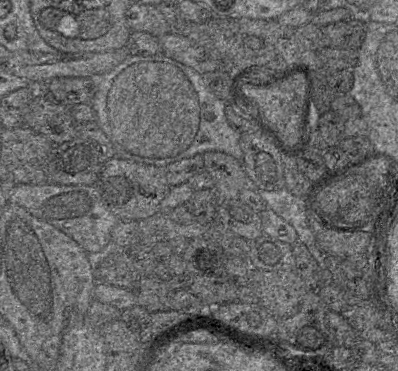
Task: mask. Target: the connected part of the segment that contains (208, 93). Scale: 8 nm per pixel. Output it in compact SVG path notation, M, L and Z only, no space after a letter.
M163 53L150 56L128 55L106 73L90 77L95 94L91 106L95 121L111 141L115 157L139 163L165 167L168 164L208 151L229 154L242 164L241 133L235 130L225 115L225 101L206 85L202 74Z

